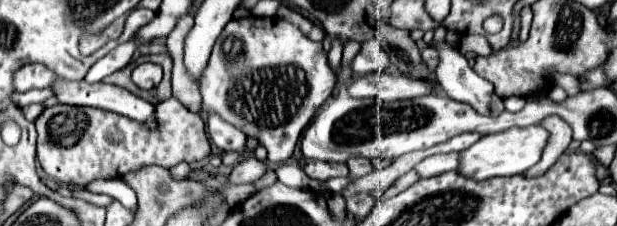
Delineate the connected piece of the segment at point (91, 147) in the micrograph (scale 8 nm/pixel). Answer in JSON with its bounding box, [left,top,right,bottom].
[35,97,211,187]

